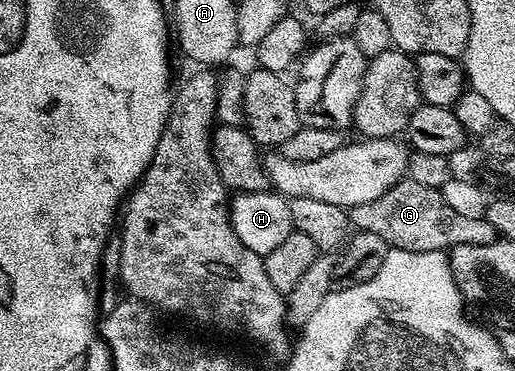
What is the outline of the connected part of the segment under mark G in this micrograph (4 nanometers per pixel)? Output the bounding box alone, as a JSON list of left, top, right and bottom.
[351,179,498,251]

